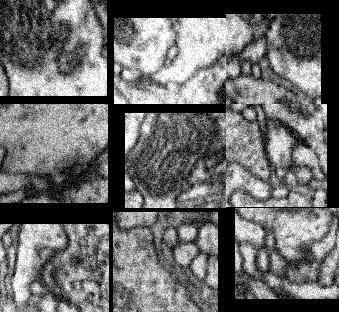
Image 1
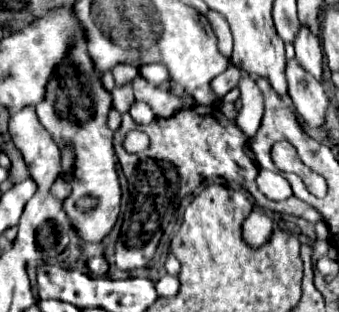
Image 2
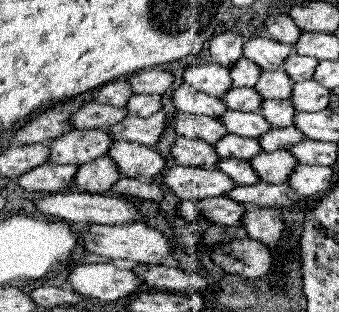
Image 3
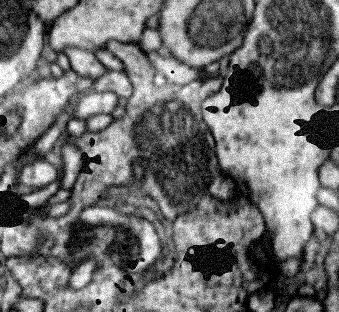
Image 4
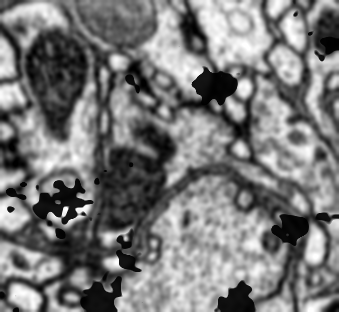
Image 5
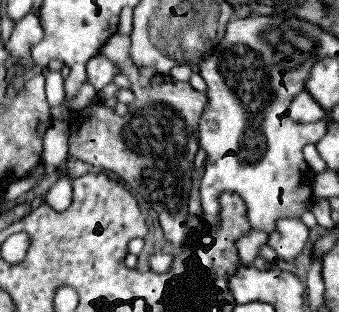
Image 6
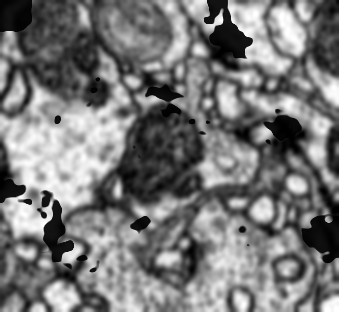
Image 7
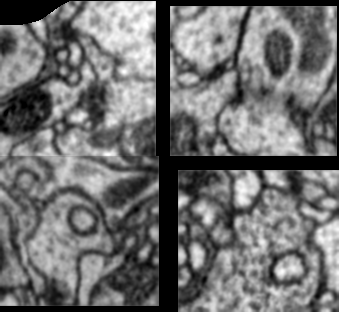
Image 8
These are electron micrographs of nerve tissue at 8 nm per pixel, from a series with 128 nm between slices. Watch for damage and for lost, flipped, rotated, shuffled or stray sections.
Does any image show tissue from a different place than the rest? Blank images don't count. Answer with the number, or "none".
3

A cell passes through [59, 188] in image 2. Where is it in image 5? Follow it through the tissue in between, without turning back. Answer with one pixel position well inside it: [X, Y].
[4, 179]

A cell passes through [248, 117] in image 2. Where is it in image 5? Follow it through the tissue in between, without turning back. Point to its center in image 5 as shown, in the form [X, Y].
[245, 88]

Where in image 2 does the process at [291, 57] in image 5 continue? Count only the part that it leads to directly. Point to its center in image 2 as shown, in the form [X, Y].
[307, 96]

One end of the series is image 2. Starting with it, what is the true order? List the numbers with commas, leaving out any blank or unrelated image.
2, 5, 6, 7, 4, 1, 8

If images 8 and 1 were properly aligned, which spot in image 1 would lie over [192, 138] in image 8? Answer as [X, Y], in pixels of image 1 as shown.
[167, 125]

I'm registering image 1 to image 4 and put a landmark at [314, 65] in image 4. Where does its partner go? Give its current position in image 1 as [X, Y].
[11, 56]

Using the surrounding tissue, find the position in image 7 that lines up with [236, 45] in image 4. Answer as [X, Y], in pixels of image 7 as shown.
[111, 46]

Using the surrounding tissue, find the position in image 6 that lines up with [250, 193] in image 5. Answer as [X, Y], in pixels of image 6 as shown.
[56, 203]

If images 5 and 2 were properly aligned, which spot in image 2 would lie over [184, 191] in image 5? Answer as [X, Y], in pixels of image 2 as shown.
[202, 193]

